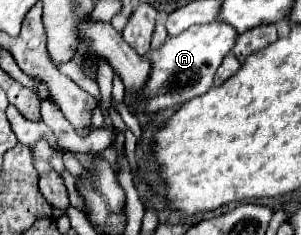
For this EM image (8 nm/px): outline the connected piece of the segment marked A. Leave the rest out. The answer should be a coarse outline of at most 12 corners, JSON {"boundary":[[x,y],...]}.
{"boundary":[[191,26],[145,58],[151,74],[125,90],[133,116],[205,94],[237,32]]}

